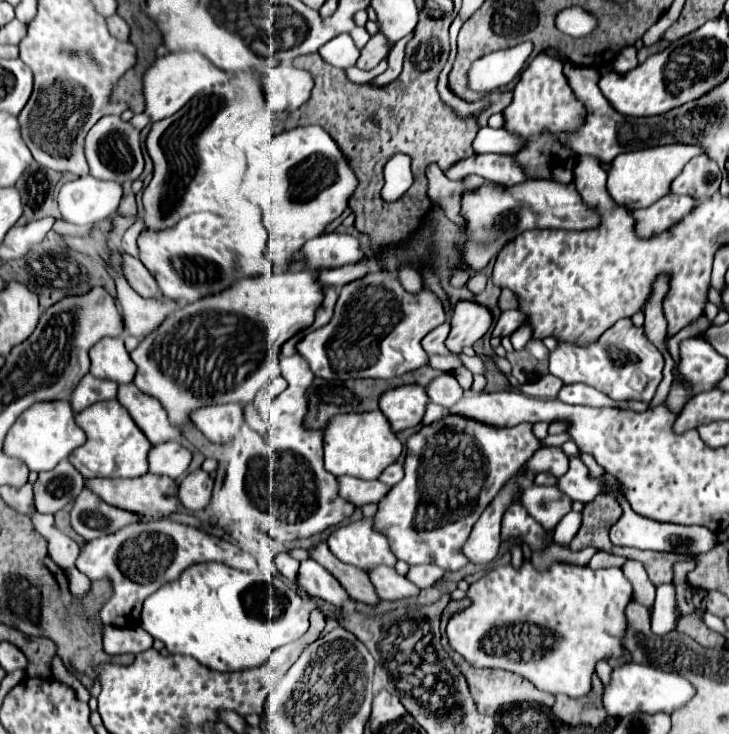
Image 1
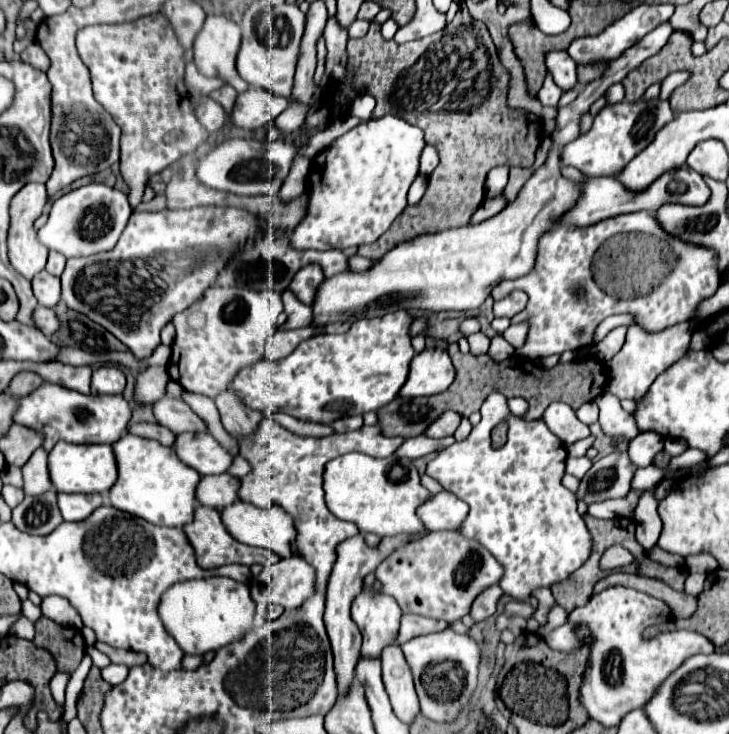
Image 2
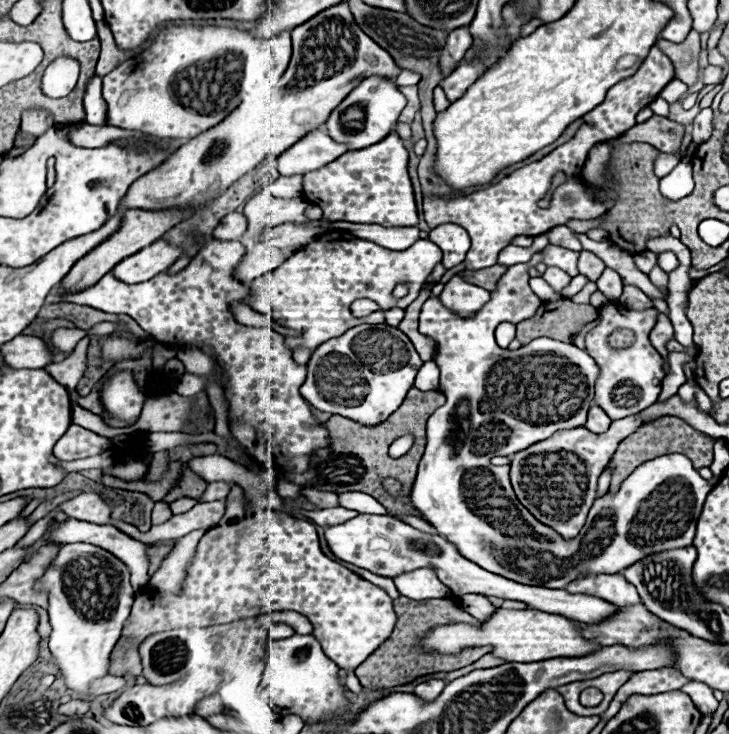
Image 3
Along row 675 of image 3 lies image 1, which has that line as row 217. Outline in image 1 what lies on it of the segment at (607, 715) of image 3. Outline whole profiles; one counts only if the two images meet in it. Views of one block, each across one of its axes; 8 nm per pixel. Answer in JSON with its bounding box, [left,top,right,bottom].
[632,194,694,236]

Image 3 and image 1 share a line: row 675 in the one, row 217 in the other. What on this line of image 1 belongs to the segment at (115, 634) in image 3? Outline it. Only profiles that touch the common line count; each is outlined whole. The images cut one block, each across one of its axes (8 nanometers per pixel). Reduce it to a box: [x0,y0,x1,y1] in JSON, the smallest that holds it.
[58,176,122,226]

